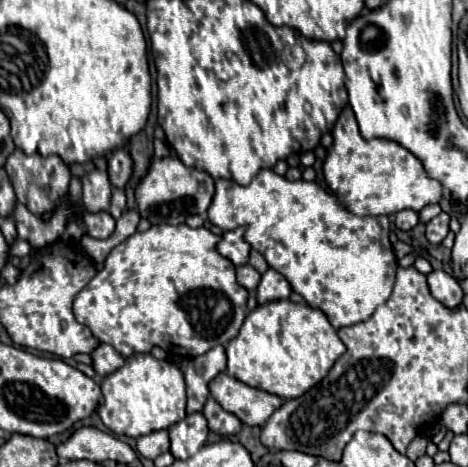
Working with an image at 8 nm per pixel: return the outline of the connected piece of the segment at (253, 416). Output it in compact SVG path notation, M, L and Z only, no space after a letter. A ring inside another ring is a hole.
M219 372L209 382L211 396L231 414L235 414L247 426L263 426L269 416L283 404L275 394L259 388L251 388L225 372Z

